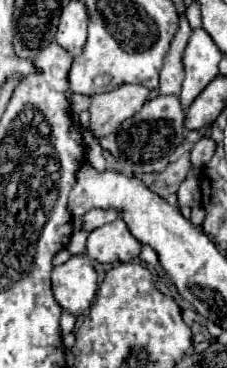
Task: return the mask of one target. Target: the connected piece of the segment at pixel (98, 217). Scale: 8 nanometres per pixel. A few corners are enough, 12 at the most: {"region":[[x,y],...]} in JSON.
{"region":[[93,209],[83,215],[83,231],[115,221],[115,211]]}

